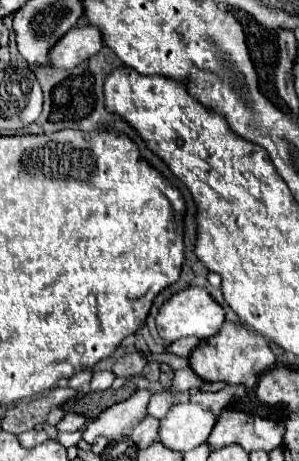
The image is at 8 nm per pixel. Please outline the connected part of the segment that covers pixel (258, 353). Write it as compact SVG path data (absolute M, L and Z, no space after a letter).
M228 321L222 325L222 329L214 337L202 341L190 357L190 367L204 381L244 383L246 387L254 387L258 383L260 375L264 371L272 369L274 365L276 365L276 357L260 333L256 333L244 325L234 325Z

